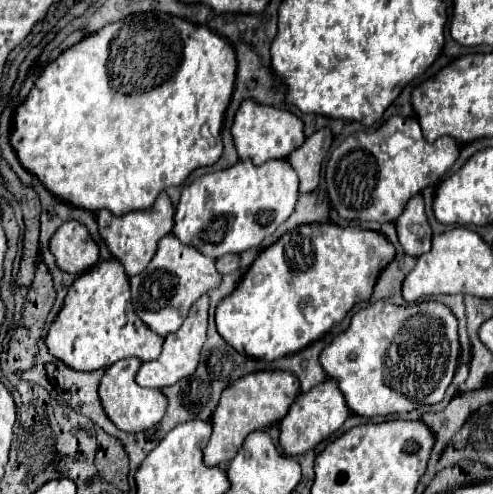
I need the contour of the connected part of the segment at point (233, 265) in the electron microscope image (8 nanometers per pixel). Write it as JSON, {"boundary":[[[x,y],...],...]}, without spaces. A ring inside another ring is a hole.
{"boundary":[[[224,255],[216,261],[216,269],[226,275],[226,273],[234,273],[240,267],[240,257],[238,255]]]}

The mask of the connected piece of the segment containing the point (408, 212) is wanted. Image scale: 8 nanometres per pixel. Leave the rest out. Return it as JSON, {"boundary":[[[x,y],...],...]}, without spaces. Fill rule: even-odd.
{"boundary":[[[416,195],[408,201],[404,215],[400,215],[400,219],[396,219],[396,229],[398,229],[398,239],[408,255],[420,257],[430,251],[432,229],[426,219],[422,195]]]}

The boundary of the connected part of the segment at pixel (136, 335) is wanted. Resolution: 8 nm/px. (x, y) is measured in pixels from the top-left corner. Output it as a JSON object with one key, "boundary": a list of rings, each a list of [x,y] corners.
{"boundary":[[[100,261],[84,271],[70,287],[58,319],[52,323],[46,345],[50,353],[76,371],[110,367],[120,359],[138,357],[152,361],[162,353],[164,339],[150,331],[132,309],[130,279],[120,261]]]}

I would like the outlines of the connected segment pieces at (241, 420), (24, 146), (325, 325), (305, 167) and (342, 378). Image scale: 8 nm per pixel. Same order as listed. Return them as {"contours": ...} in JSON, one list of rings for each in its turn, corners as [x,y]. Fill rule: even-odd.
{"contours":[[[[256,371],[246,377],[240,377],[232,387],[220,397],[220,407],[212,415],[212,437],[204,449],[204,463],[214,467],[224,467],[232,461],[252,431],[266,429],[268,425],[280,423],[288,413],[290,405],[300,393],[300,381],[288,371]]],[[[168,13],[130,15],[122,21],[108,23],[100,31],[84,37],[74,47],[66,49],[58,59],[48,63],[48,67],[38,77],[38,81],[36,81],[34,89],[30,91],[30,95],[26,97],[26,101],[16,109],[10,143],[16,151],[22,167],[28,173],[36,175],[40,179],[40,183],[58,199],[64,199],[66,203],[88,209],[88,211],[108,209],[116,215],[126,215],[130,211],[144,211],[144,209],[152,207],[152,203],[156,201],[160,191],[164,191],[170,185],[182,185],[184,179],[194,169],[214,165],[218,161],[218,157],[221,157],[223,145],[220,127],[224,121],[224,111],[226,111],[232,91],[234,91],[234,79],[236,79],[236,51],[234,51],[232,43],[228,43],[222,35],[210,31],[206,25],[196,25],[196,23],[190,23],[186,19],[180,19],[180,17],[174,17]]],[[[334,223],[298,225],[284,233],[274,245],[264,249],[250,265],[238,287],[216,307],[216,327],[222,339],[242,355],[274,361],[292,355],[318,341],[358,303],[368,301],[380,273],[392,263],[394,247],[380,231],[338,227]]],[[[328,127],[316,131],[312,137],[304,141],[302,147],[288,155],[290,165],[298,171],[300,177],[300,193],[310,193],[318,187],[322,161],[332,145],[332,131]]],[[[376,301],[370,307],[354,313],[348,329],[342,331],[320,355],[320,363],[328,377],[338,379],[348,407],[362,417],[386,417],[392,413],[406,413],[424,405],[440,403],[456,373],[458,361],[458,319],[450,307],[438,301],[424,301],[406,307],[392,305],[390,301]]]]}

